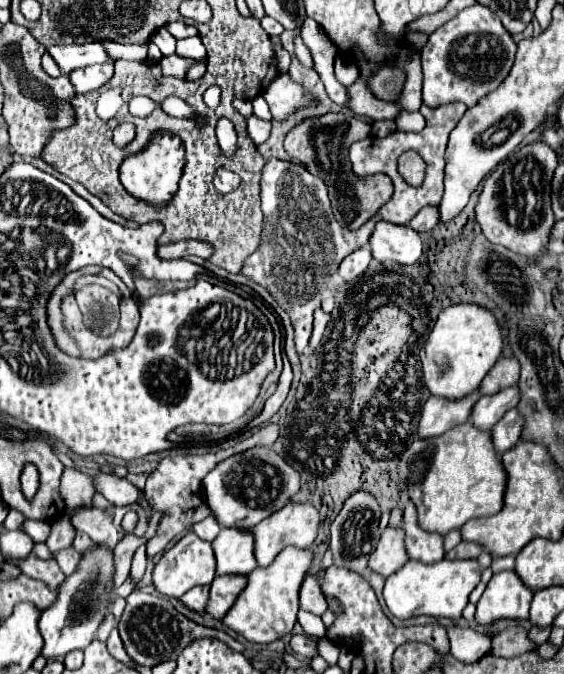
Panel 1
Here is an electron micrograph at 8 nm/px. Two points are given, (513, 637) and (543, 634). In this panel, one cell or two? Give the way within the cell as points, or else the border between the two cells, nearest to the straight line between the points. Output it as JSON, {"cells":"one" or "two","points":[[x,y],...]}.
{"cells":"two","points":[[528,632],[528,638],[531,642],[534,642],[534,644],[536,644],[536,648]]}

